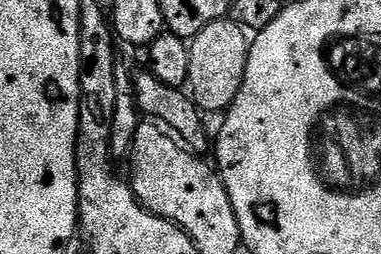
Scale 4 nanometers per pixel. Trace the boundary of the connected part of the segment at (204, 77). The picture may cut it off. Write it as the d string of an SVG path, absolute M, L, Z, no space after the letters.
M229 20L208 24L189 43L190 63L188 64L189 93L195 106L203 112L219 110L225 112L236 100L242 87L244 72L248 64L250 42L247 31Z

